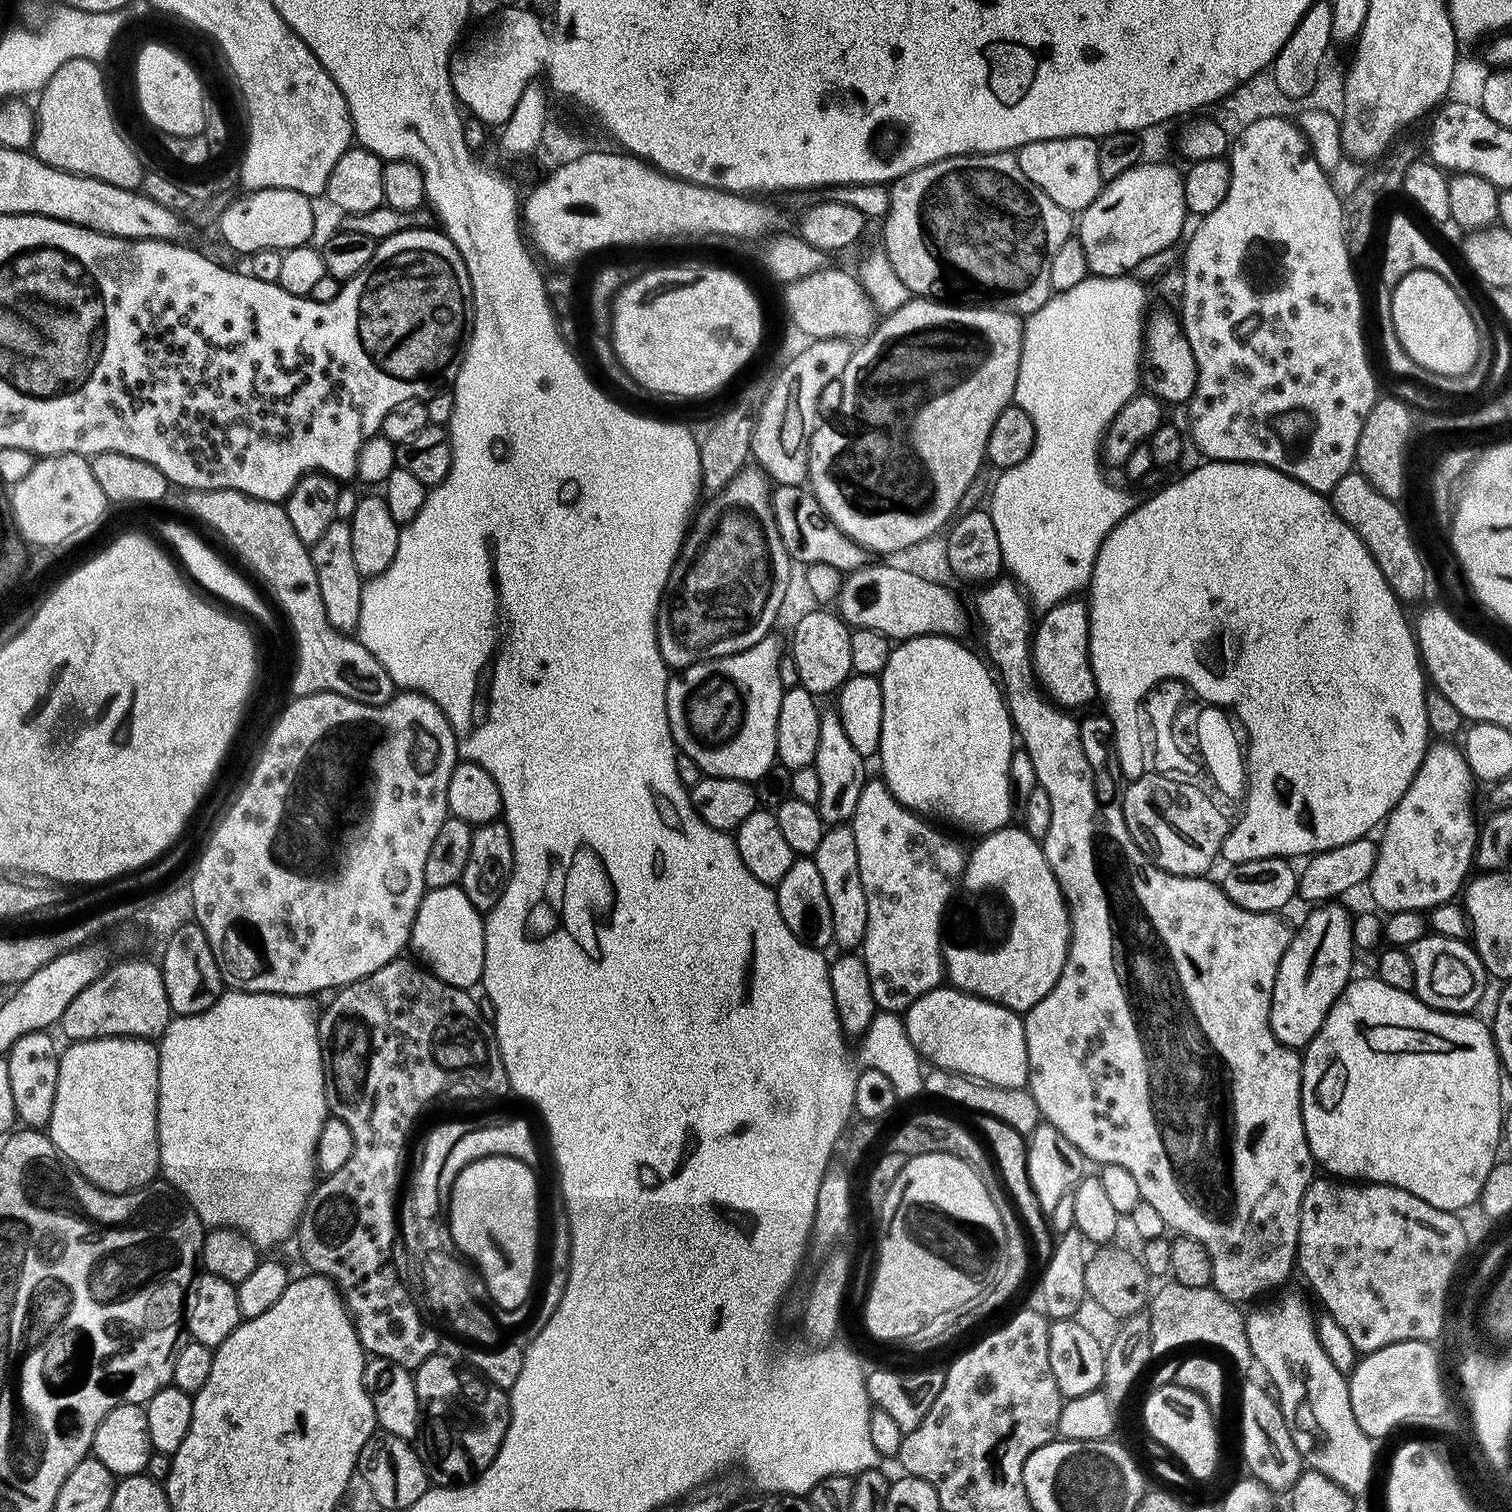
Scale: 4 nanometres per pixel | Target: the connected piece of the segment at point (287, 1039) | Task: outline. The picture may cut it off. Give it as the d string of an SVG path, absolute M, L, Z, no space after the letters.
M225 991L210 1010L193 1016L177 1016L168 1022L168 1029L159 1037L160 1081L158 1082L158 1114L156 1133L160 1143L159 1171L163 1179L198 1214L200 1223L209 1229L235 1228L242 1232L257 1249L272 1248L283 1240L293 1239L300 1216L308 1205L314 1181L318 1176L316 1147L322 1128L329 1120L328 1099L324 1093L324 1059L320 1053L318 1016L312 1013L311 999L303 996L279 996L265 992Z

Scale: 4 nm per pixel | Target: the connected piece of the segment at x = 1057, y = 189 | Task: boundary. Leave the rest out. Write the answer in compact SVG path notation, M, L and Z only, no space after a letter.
M1067 136L1023 144L1015 153L1022 174L1067 212L1079 214L1098 198L1102 181L1098 174L1098 143L1091 136Z

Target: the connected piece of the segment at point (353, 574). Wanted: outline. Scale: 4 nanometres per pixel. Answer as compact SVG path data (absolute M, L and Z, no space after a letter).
M344 518L333 520L330 526L326 526L326 534L322 534L322 538L318 538L318 542L314 542L310 546L310 551L330 626L345 634L355 633L360 626L362 590L366 580L354 563L348 520Z

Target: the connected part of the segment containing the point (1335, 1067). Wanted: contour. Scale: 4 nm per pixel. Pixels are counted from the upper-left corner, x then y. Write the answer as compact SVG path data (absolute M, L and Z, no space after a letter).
M1375 978L1353 979L1328 1011L1328 1017L1322 1022L1320 1032L1302 1052L1300 1113L1304 1119L1304 1129L1313 1161L1319 1167L1321 1164L1328 1171L1325 1173L1333 1177L1351 1178L1353 1181L1369 1184L1389 1184L1398 1190L1414 1194L1414 1198L1422 1198L1422 1202L1430 1202L1430 1206L1438 1206L1438 1210L1460 1214L1463 1213L1463 1208L1475 1205L1486 1186L1490 1170L1498 1162L1496 1151L1502 1148L1506 1113L1500 1105L1502 1065L1500 1056L1496 1053L1492 1029L1485 1021L1483 1024L1482 1021L1475 1020L1474 1016L1434 1009L1424 1004L1412 992L1394 990L1394 986L1386 986L1386 982Z

